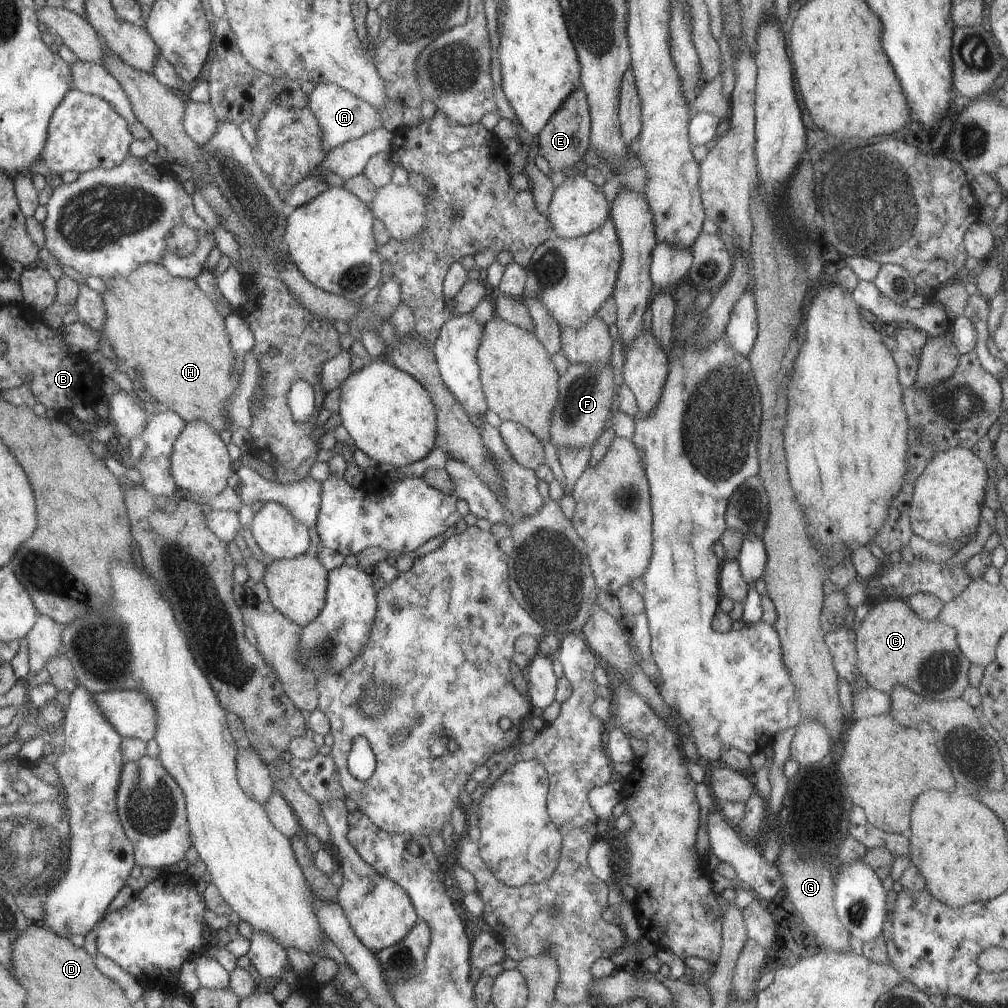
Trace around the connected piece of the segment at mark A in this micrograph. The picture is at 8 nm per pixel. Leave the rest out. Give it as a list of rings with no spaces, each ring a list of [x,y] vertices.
[[[334,83],[315,85],[314,90],[308,95],[308,104],[314,116],[318,118],[324,152],[329,153],[347,140],[354,140],[382,126],[380,115],[374,107]]]

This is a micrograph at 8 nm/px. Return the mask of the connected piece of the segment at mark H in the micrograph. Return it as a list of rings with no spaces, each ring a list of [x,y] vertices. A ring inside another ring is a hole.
[[[154,262],[140,264],[140,266],[138,266],[134,272],[130,272],[128,276],[114,276],[114,278],[104,278],[103,281],[106,288],[103,292],[100,292],[100,296],[102,296],[102,300],[104,300],[106,320],[104,320],[102,334],[106,336],[108,342],[112,344],[114,357],[124,359],[127,364],[131,364],[137,369],[138,379],[142,382],[143,388],[153,396],[163,409],[176,412],[186,423],[200,420],[200,422],[204,422],[204,424],[209,424],[217,433],[228,429],[228,418],[224,416],[224,404],[226,404],[226,402],[230,400],[230,396],[238,390],[241,378],[240,370],[234,366],[236,354],[234,354],[234,350],[232,350],[230,336],[224,326],[225,314],[220,310],[215,301],[198,287],[196,279],[172,276],[162,264]]]

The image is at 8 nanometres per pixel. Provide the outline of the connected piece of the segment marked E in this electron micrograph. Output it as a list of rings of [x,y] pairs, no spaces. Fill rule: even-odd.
[[[582,86],[576,88],[564,104],[558,108],[558,112],[548,120],[548,124],[540,130],[538,137],[538,155],[544,156],[549,162],[551,173],[560,172],[564,168],[575,171],[576,164],[582,160],[588,146],[591,135],[591,112],[587,94]]]

